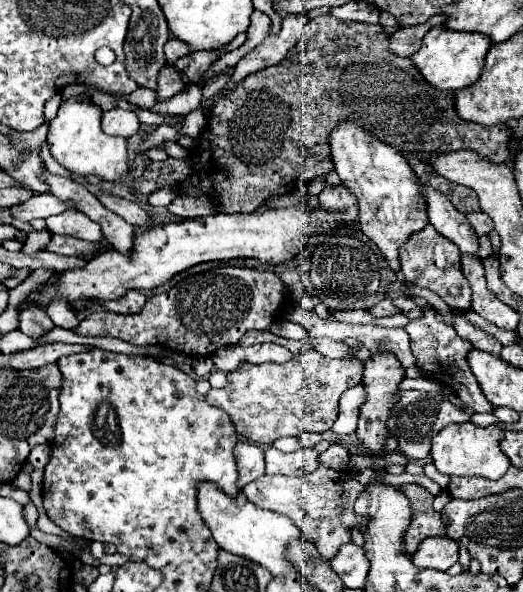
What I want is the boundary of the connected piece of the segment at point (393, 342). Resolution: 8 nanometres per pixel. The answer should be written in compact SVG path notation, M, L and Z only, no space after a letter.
M347 324L345 336L357 338L363 342L363 346L373 352L391 352L397 356L401 366L407 370L415 366L415 358L409 348L409 336L403 328L383 328L383 326L361 326L361 324Z

